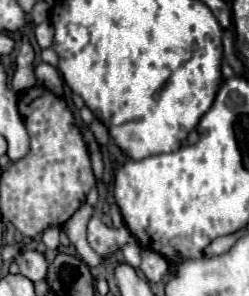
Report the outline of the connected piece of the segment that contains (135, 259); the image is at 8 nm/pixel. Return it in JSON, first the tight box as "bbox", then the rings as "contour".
{"bbox":[122,244,141,268],"contour":[[[126,244],[122,249],[123,258],[133,268],[139,268],[141,264],[141,251],[137,244]]]}

